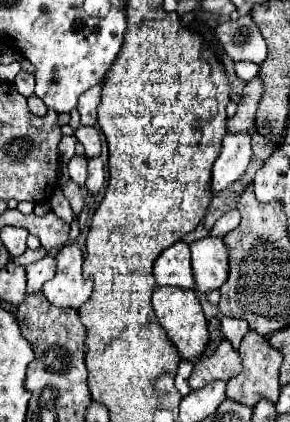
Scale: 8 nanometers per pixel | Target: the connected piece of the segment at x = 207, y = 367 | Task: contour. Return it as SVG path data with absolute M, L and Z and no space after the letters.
M223 339L211 357L203 357L195 363L189 385L191 389L201 389L211 381L229 381L233 375L239 375L241 369L239 353L231 347L231 343L227 343L227 339Z

